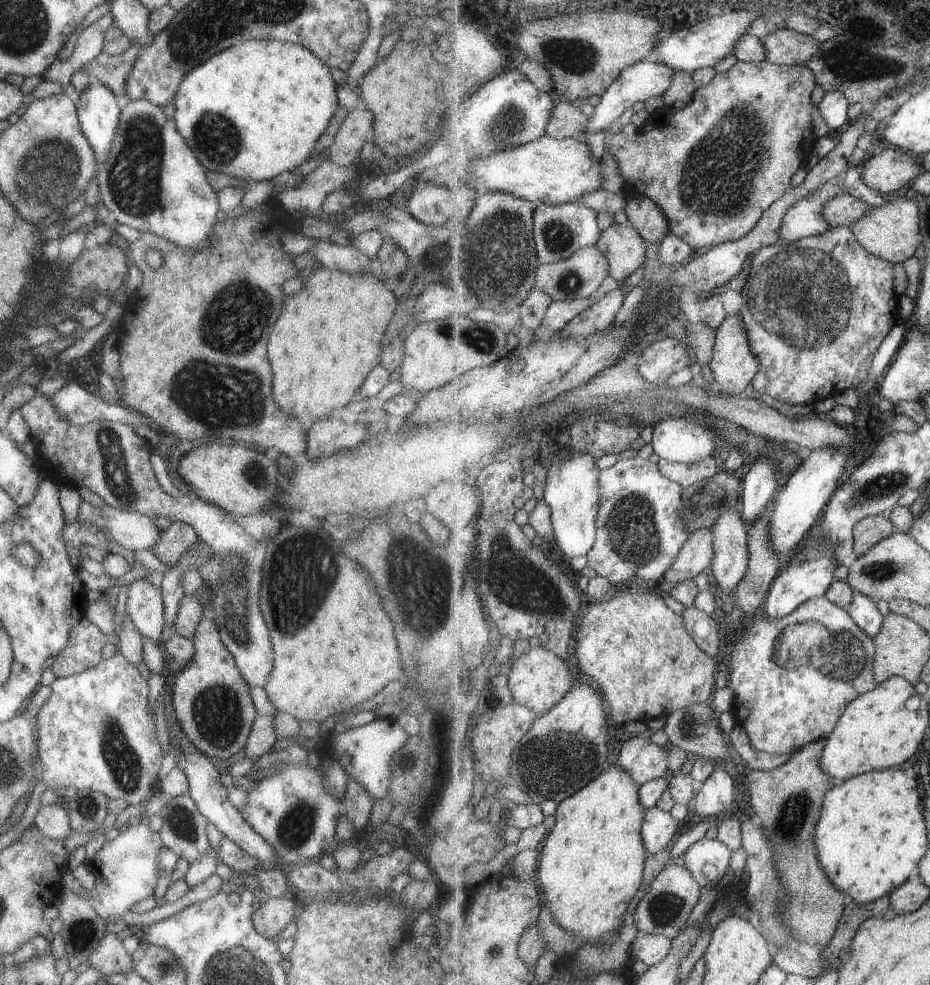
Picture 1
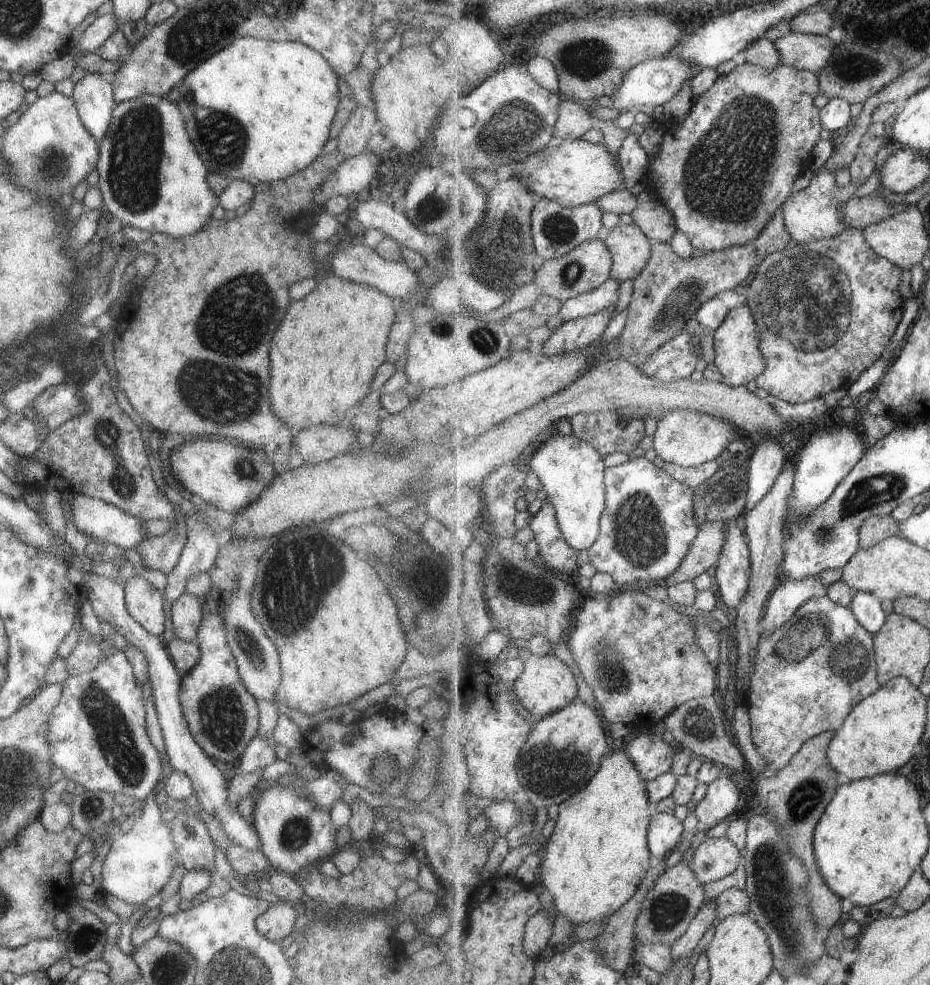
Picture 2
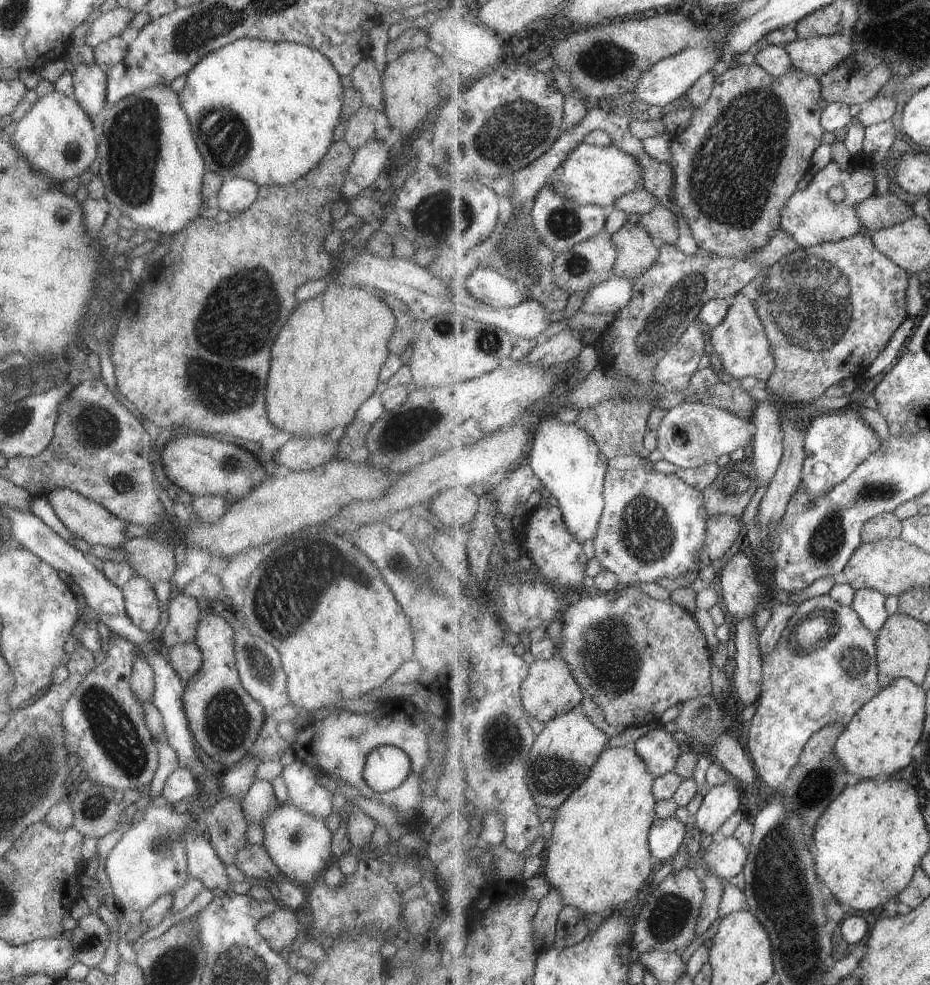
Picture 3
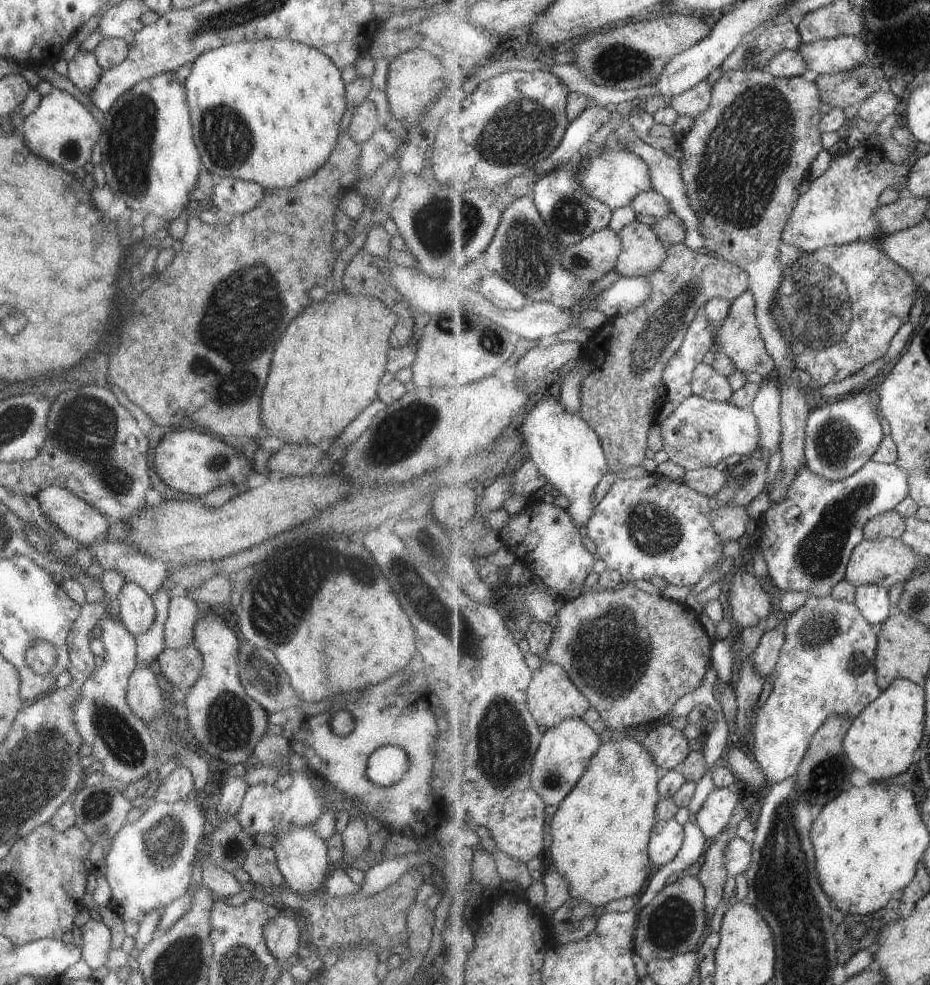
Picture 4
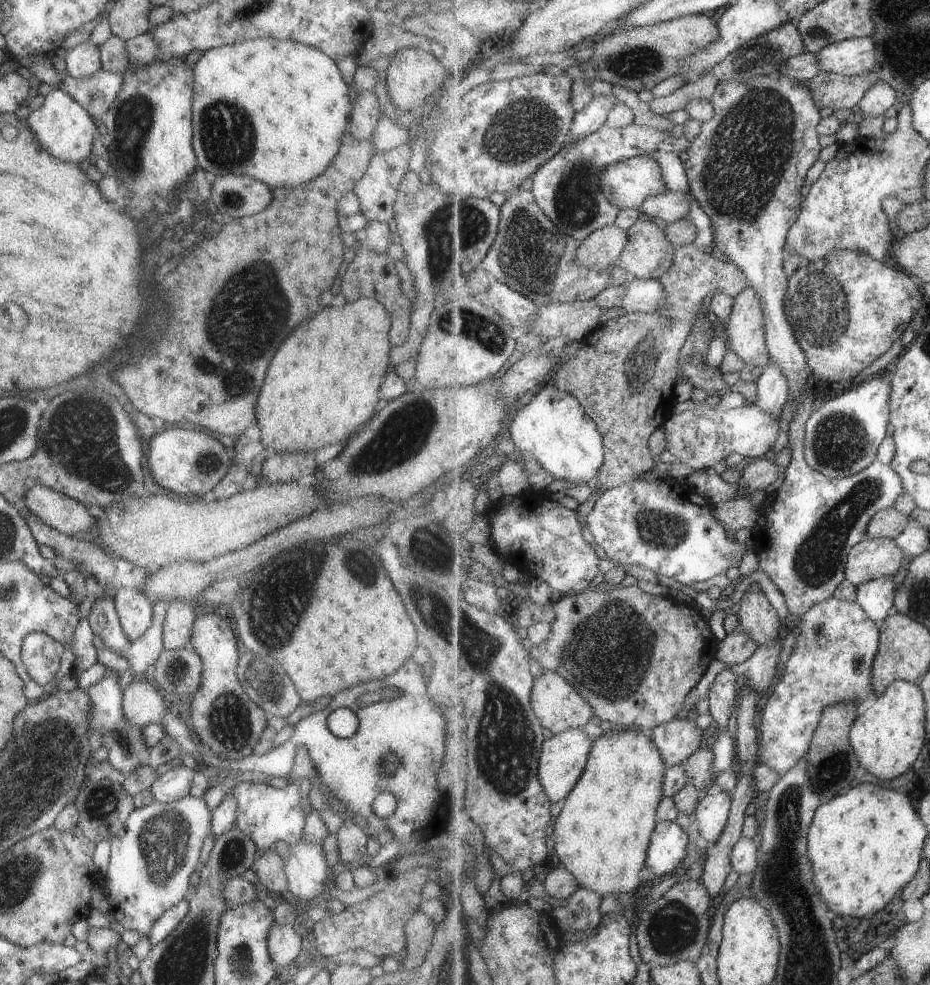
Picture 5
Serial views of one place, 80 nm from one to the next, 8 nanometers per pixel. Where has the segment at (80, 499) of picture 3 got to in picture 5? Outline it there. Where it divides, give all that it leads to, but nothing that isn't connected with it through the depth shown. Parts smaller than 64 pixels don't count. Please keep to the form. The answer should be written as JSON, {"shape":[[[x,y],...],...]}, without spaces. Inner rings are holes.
{"shape":[[[33,487],[21,500],[41,524],[67,536],[88,532],[97,526],[97,518],[89,515],[87,507],[57,490]]]}

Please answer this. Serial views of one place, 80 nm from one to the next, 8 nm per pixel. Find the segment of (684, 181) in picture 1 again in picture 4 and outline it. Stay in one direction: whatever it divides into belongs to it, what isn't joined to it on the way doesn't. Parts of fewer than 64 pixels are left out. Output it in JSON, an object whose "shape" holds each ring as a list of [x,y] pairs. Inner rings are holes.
{"shape":[[[765,69],[731,70],[725,72],[712,90],[712,102],[707,112],[695,118],[693,130],[679,141],[683,156],[680,161],[688,195],[702,220],[706,251],[726,258],[750,274],[750,289],[756,296],[756,315],[768,353],[776,362],[775,374],[782,382],[782,444],[781,472],[769,492],[770,502],[780,501],[800,468],[806,464],[806,426],[811,408],[807,404],[804,387],[807,376],[799,372],[792,342],[774,315],[774,305],[784,282],[784,270],[779,263],[784,228],[789,224],[793,209],[801,198],[799,186],[807,179],[811,164],[821,154],[821,90],[813,76],[776,77]]]}

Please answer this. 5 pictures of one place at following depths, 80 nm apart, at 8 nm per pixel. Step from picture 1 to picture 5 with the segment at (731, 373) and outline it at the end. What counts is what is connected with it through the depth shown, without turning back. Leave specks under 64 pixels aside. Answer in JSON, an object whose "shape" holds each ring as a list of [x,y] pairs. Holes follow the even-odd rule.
{"shape":[[[749,287],[734,298],[733,313],[726,324],[725,336],[729,350],[735,353],[747,368],[771,364],[765,340],[764,311],[755,288]]]}

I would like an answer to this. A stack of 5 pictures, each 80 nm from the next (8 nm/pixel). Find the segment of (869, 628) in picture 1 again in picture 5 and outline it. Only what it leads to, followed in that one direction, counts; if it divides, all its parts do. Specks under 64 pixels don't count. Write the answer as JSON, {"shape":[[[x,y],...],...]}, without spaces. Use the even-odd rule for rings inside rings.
{"shape":[[[892,577],[879,578],[857,587],[858,604],[873,622],[885,621],[895,609],[896,598],[895,580]]]}

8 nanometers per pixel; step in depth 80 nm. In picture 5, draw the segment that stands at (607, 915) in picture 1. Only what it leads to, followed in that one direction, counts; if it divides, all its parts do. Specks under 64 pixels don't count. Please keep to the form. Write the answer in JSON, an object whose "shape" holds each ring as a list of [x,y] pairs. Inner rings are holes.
{"shape":[[[604,726],[604,732],[593,744],[588,766],[572,794],[565,799],[554,824],[553,848],[560,862],[575,876],[579,888],[597,892],[604,902],[612,902],[620,893],[637,892],[639,872],[648,864],[648,849],[658,824],[658,810],[664,800],[665,766],[648,732],[635,727]]]}

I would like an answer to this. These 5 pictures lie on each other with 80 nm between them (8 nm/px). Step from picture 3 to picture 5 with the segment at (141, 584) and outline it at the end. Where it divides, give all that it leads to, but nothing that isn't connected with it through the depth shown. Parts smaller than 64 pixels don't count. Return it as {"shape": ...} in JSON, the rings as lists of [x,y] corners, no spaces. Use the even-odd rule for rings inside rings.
{"shape":[[[123,586],[111,598],[125,638],[133,642],[151,624],[152,602],[138,589]]]}

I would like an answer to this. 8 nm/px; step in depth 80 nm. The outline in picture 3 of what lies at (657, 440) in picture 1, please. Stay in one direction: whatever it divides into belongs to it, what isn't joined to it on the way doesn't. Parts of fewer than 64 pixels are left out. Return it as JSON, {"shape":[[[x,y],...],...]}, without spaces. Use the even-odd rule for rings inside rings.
{"shape":[[[685,402],[666,412],[656,431],[663,458],[679,469],[693,469],[715,463],[721,456],[729,456],[739,448],[747,448],[754,441],[756,426],[752,420],[745,420],[725,408]]]}

